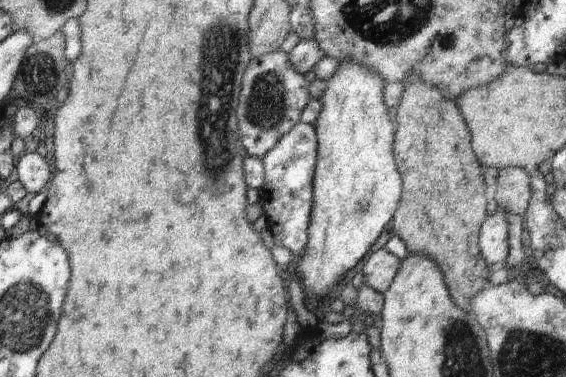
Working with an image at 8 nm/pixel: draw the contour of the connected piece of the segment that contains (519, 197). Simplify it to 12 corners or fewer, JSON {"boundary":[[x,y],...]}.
{"boundary":[[527,169],[498,170],[500,209],[524,216],[531,196]]}

